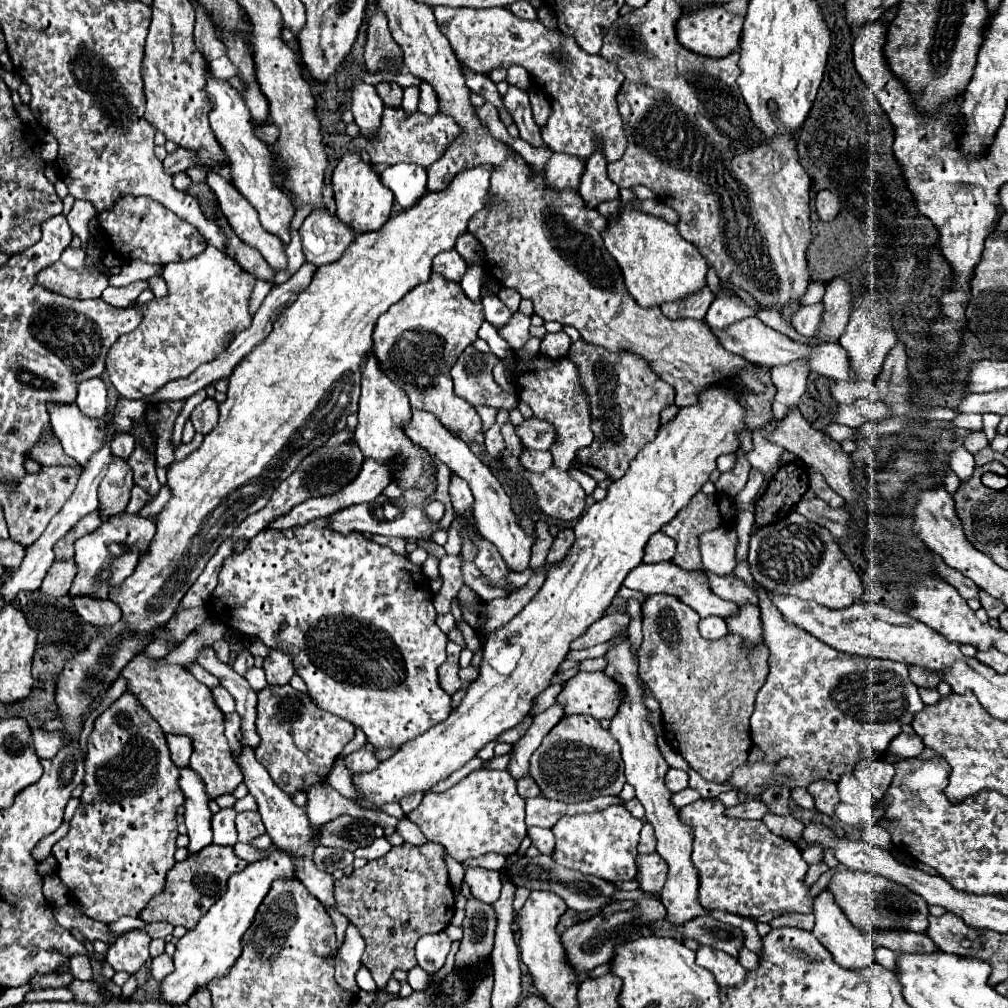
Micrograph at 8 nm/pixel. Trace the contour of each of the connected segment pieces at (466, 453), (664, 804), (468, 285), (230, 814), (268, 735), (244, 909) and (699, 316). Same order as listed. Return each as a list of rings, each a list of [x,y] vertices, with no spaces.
[[[413,408],[411,426],[407,426],[407,436],[413,442],[417,442],[417,444],[427,446],[427,450],[431,450],[433,456],[437,456],[455,474],[459,474],[463,480],[467,480],[467,484],[469,484],[469,488],[473,492],[473,498],[475,498],[475,502],[473,502],[473,516],[475,516],[475,522],[477,522],[477,530],[483,534],[483,538],[493,542],[497,546],[497,550],[501,550],[505,562],[515,572],[525,570],[529,566],[533,538],[527,536],[523,532],[523,528],[519,528],[517,518],[513,514],[511,498],[505,494],[501,482],[493,476],[493,472],[487,466],[483,466],[483,462],[471,452],[471,448],[465,442],[459,442],[459,438],[455,438],[433,414],[427,414],[423,410],[415,410]]]
[[[627,628],[617,632],[613,636],[613,642],[617,642],[617,644],[613,644],[613,648],[607,650],[607,654],[605,654],[607,666],[605,666],[603,674],[619,684],[619,688],[623,690],[623,698],[617,708],[617,714],[611,718],[609,734],[621,746],[627,782],[635,788],[637,800],[645,806],[645,820],[649,820],[655,828],[657,852],[669,864],[669,880],[667,880],[665,890],[661,890],[661,902],[667,908],[667,918],[671,918],[671,922],[675,922],[675,924],[683,924],[695,916],[707,914],[707,910],[697,902],[697,874],[695,874],[695,868],[691,866],[691,842],[693,842],[691,828],[683,826],[679,822],[677,808],[673,808],[669,804],[671,792],[663,784],[663,776],[669,766],[657,746],[655,728],[649,722],[651,712],[645,706],[645,694],[643,694],[641,680],[639,680],[639,660],[637,660],[637,654],[631,650]]]
[[[469,266],[467,274],[463,276],[461,288],[469,296],[471,302],[481,300],[481,280],[483,280],[483,268],[481,266]]]
[[[235,808],[219,810],[211,824],[213,824],[213,842],[221,846],[235,846],[237,844],[237,830],[235,830]]]
[[[267,684],[259,690],[257,734],[261,736],[255,750],[259,762],[267,768],[273,782],[293,796],[297,790],[307,790],[327,778],[337,756],[353,740],[355,726],[335,714],[329,714],[327,710],[321,710],[309,694],[293,690],[291,684]]]
[[[275,844],[267,848],[267,858],[249,862],[241,872],[233,874],[229,878],[225,894],[209,908],[209,912],[199,920],[199,924],[193,930],[187,930],[187,934],[175,944],[177,946],[173,954],[175,972],[161,982],[161,998],[169,1004],[185,1004],[199,986],[209,984],[211,978],[215,976],[227,974],[227,970],[241,954],[241,938],[251,926],[257,908],[271,890],[271,884],[275,880],[293,880],[293,878],[295,878],[295,856],[287,854]]]
[[[701,290],[695,294],[695,298],[687,298],[687,302],[673,302],[671,306],[661,306],[663,314],[667,318],[693,318],[693,320],[703,320],[707,314],[709,304],[713,302],[711,290]]]

